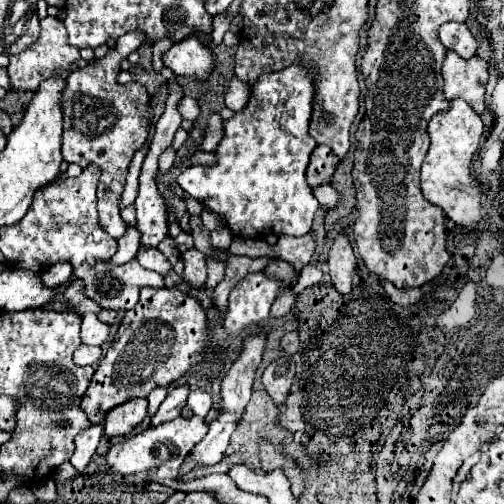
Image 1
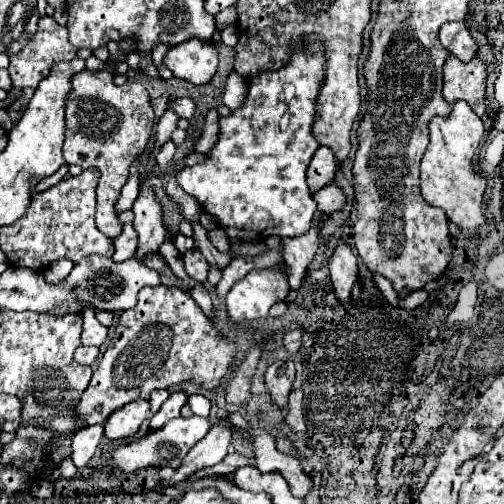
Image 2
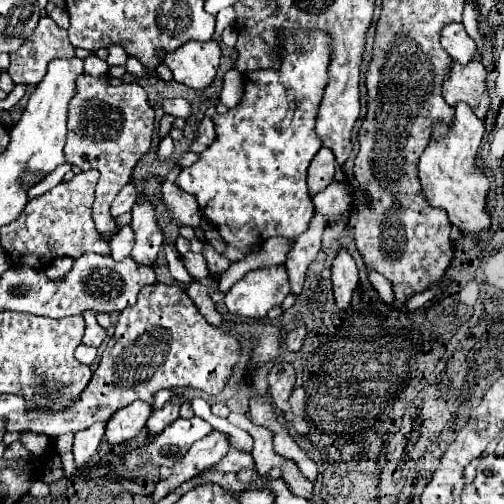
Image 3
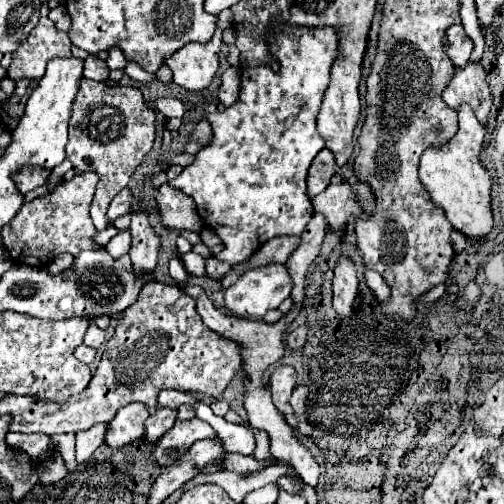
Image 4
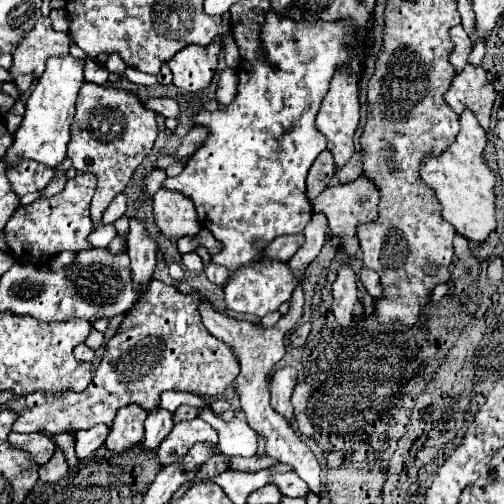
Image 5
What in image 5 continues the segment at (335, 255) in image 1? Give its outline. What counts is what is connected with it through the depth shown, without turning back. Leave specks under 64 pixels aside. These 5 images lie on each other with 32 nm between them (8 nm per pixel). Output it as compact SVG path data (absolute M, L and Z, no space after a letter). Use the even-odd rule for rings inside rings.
M342 264L336 274L336 282L332 284L334 300L332 310L342 328L348 328L352 322L354 304L358 302L358 288L356 288L356 272L350 264Z

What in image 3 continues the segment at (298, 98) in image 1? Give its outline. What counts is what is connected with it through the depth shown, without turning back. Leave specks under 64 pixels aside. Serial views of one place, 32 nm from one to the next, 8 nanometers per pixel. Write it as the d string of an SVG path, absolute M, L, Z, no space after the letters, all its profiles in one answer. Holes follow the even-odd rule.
M296 32L282 40L282 58L284 64L278 70L254 70L244 74L246 92L242 102L226 114L214 116L214 144L200 154L200 160L194 166L182 168L176 178L176 184L198 200L202 216L222 232L222 238L228 244L228 250L222 255L230 262L241 260L249 253L250 246L258 246L270 236L293 238L301 235L314 216L314 204L306 186L306 170L322 146L314 132L314 120L328 80L328 36L322 32Z

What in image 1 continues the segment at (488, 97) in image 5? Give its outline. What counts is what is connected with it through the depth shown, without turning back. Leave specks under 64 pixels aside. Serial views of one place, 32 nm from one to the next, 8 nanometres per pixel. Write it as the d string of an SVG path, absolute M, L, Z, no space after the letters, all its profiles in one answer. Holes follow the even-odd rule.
M446 52L444 66L444 96L446 100L462 98L466 100L478 114L484 110L484 88L488 80L488 62L480 56L472 56L472 60L460 60L456 52Z

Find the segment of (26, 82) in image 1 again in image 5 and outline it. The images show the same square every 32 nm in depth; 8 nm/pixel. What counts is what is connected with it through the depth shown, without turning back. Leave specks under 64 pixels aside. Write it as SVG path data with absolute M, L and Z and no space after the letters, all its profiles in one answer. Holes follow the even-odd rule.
M40 18L32 32L24 36L24 40L18 44L14 56L14 64L10 68L10 76L16 80L22 74L30 74L40 78L44 72L46 60L50 56L68 56L70 48L70 38L66 32L56 32L52 28L50 18Z

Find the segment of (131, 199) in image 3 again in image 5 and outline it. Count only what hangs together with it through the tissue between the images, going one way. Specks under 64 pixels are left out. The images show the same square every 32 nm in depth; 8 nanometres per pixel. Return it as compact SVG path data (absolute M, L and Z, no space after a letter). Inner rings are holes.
M122 192L106 208L106 212L104 212L104 224L110 224L110 222L118 220L126 212L126 208L128 208L128 196Z

